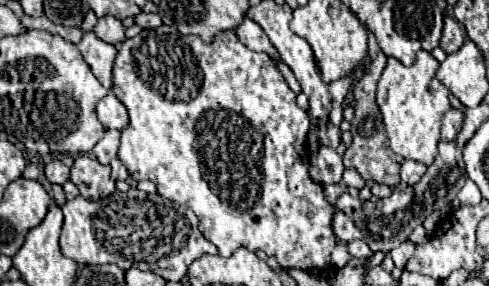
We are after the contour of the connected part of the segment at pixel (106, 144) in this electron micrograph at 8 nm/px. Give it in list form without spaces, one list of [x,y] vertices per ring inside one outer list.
[[[107,130],[105,136],[95,144],[93,154],[101,164],[109,164],[119,150],[119,130]]]

